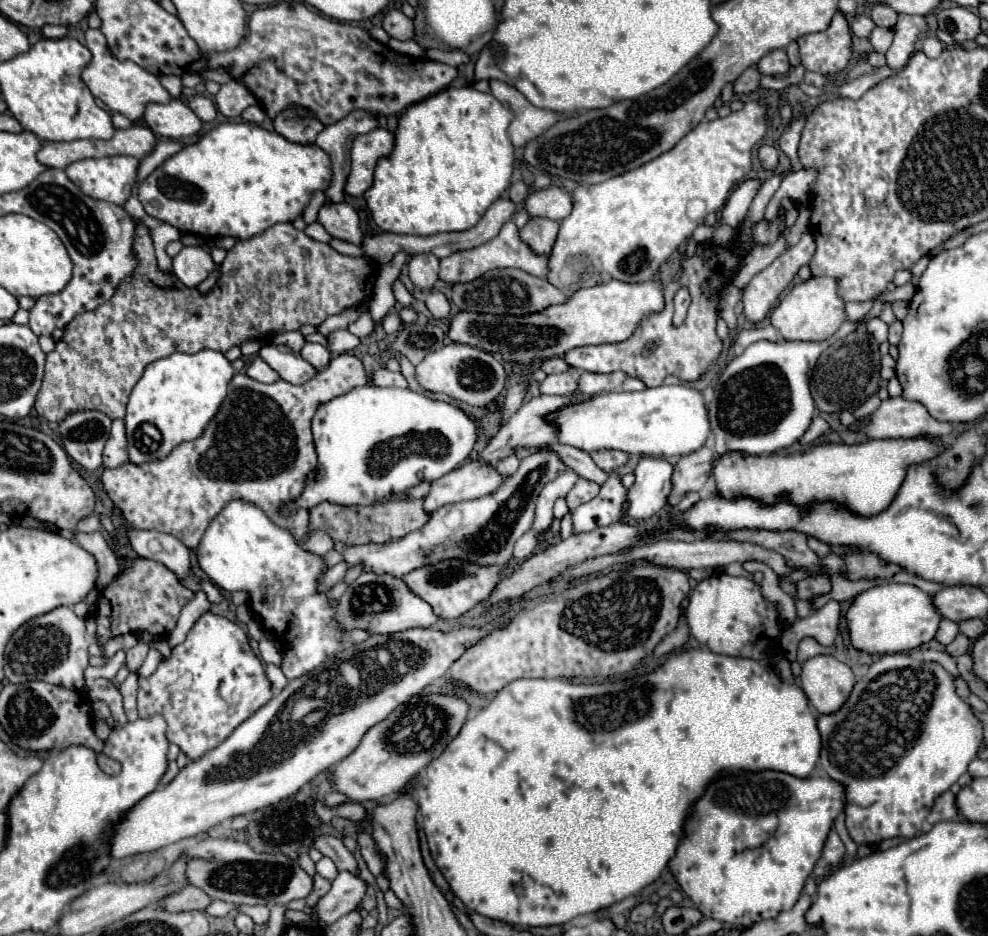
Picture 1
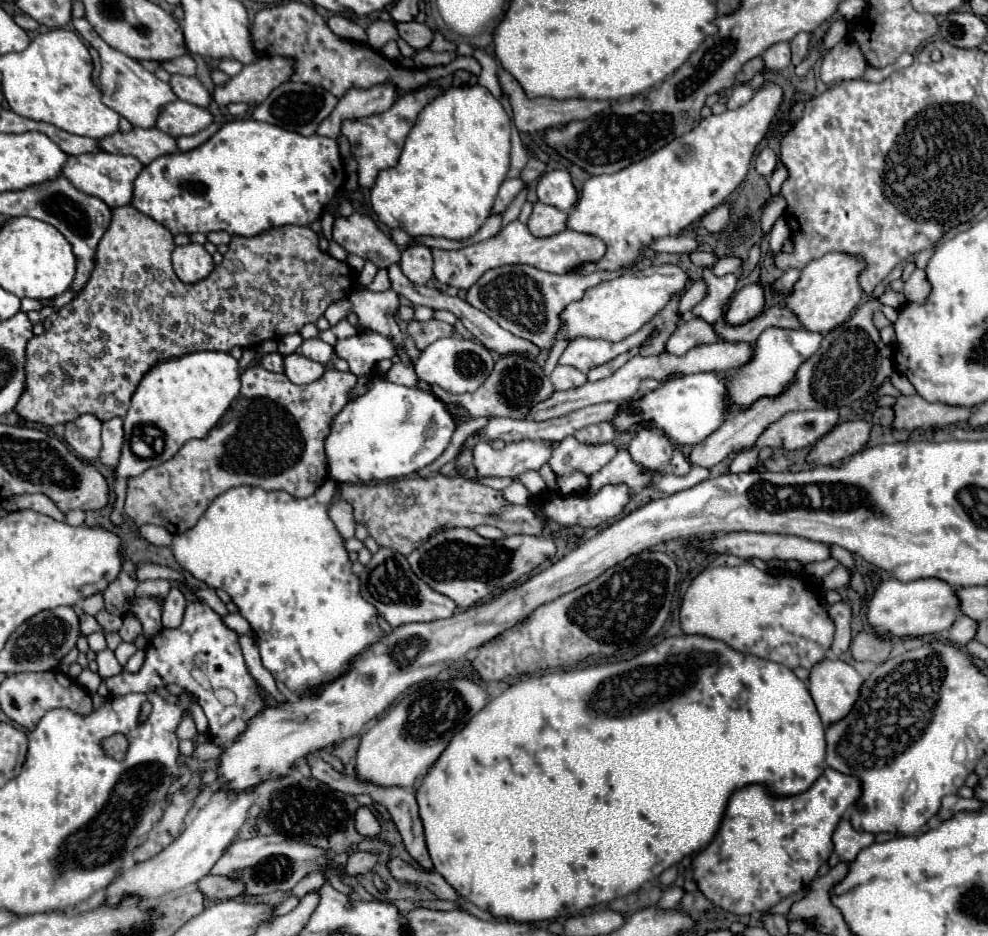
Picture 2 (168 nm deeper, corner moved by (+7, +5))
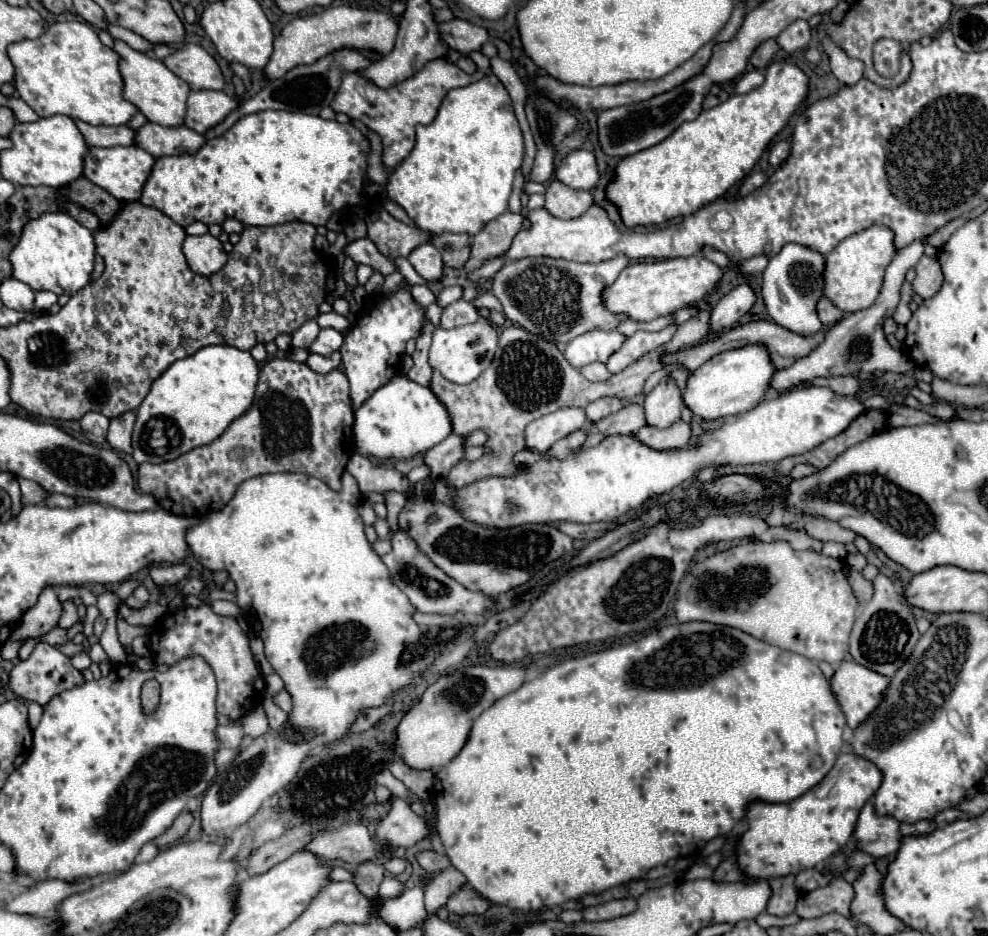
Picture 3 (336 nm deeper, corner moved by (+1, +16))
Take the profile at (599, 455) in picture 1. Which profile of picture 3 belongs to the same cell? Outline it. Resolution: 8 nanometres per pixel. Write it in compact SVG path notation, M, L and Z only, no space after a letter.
M603 396L603 398L595 400L595 402L591 402L585 408L585 412L587 412L587 418L591 422L597 422L597 420L601 420L601 418L617 412L619 408L623 408L623 400L619 400L617 396Z

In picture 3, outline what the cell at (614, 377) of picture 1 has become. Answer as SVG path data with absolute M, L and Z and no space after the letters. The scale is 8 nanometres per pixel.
M669 324L669 326L663 328L661 332L643 332L643 330L635 332L635 334L629 336L629 338L623 342L623 346L609 358L607 368L609 368L613 374L621 372L621 370L627 368L631 362L639 360L643 354L647 354L647 352L655 350L657 346L665 344L667 340L671 340L671 336L675 334L675 328L677 328L675 324Z

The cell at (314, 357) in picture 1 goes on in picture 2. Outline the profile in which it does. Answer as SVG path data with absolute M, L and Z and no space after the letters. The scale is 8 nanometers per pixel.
M305 339L303 345L299 347L299 353L305 355L307 359L311 359L311 361L327 365L333 357L333 347L323 343L321 339Z

